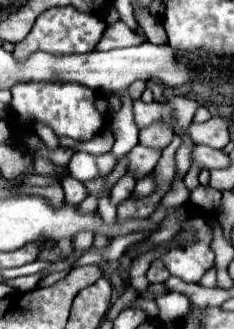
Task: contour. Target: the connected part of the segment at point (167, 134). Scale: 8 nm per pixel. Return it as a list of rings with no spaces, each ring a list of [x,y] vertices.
[[[163,120],[153,122],[151,126],[143,128],[139,134],[139,144],[153,146],[153,148],[165,148],[171,140],[173,140],[173,130]]]

